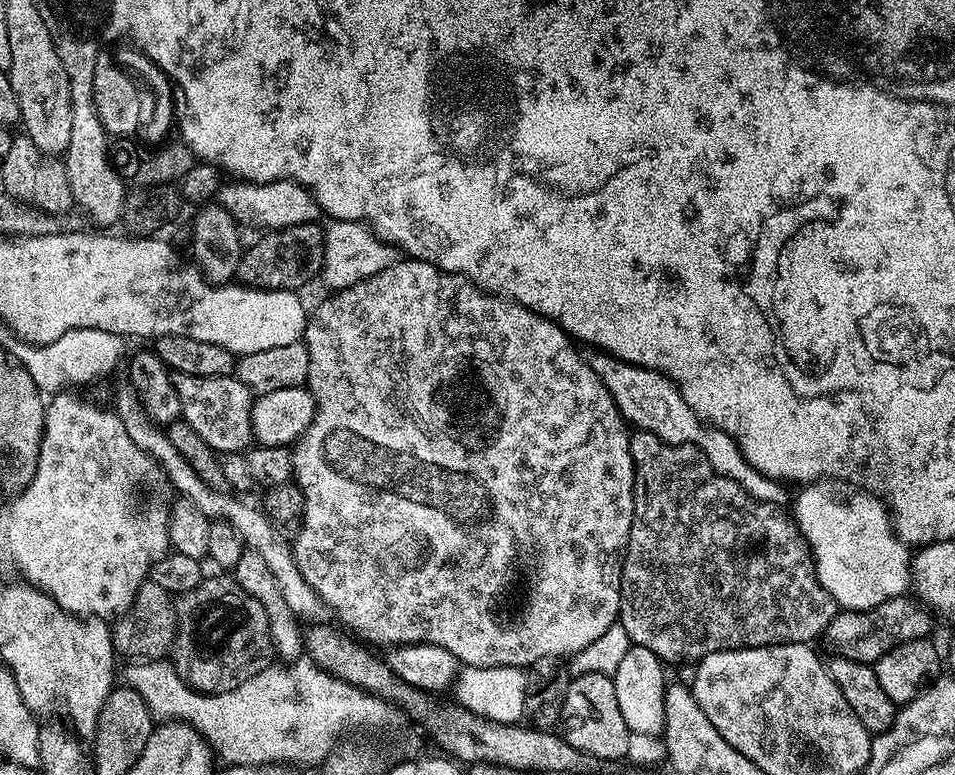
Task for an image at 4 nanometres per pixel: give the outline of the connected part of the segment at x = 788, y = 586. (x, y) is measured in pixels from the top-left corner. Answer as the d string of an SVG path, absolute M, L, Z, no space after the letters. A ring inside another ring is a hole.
M633 431L630 435L630 452L632 461L636 467L636 497L634 498L634 518L630 526L630 534L628 535L628 546L624 550L624 559L620 566L620 615L618 623L626 628L626 634L629 635L632 644L638 646L646 646L646 650L650 650L661 660L661 662L669 662L668 660L692 660L691 662L699 662L702 658L706 658L710 654L718 654L726 650L738 650L739 648L764 648L767 644L806 644L811 645L812 640L816 640L824 631L833 627L838 611L836 599L826 591L816 579L816 569L810 559L809 549L806 547L791 515L784 513L785 509L778 504L770 502L762 502L758 498L754 498L745 488L738 486L738 482L734 482L730 478L726 478L722 474L718 474L714 470L714 466L710 466L710 462L706 458L706 454L701 448L695 444L671 444L662 438L658 438L649 432Z

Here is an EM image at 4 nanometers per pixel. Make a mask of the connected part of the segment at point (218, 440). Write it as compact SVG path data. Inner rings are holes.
M179 374L175 377L175 382L178 396L181 398L181 417L184 423L189 424L198 434L202 434L204 441L217 454L243 453L253 447L252 406L254 393L252 389L245 386L241 380L237 380L235 375L206 378L205 376Z

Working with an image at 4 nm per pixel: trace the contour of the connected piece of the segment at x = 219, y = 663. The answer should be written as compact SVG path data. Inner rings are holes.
M248 593L224 596L224 608L216 612L216 620L212 620L212 628L200 636L200 644L204 644L204 648L189 647L185 656L175 661L177 672L200 692L234 690L254 674L273 667L278 656L272 641L270 618L262 602Z

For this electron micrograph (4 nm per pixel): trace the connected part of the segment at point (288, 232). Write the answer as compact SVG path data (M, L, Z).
M319 223L295 224L269 231L256 245L245 247L242 261L243 283L248 286L259 286L278 292L300 290L303 284L308 284L317 279L320 267L324 264L324 230Z

